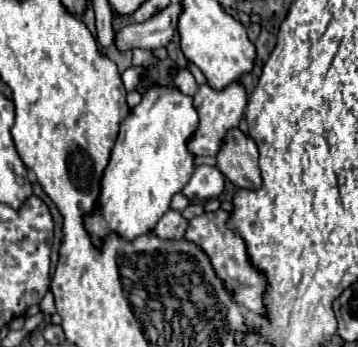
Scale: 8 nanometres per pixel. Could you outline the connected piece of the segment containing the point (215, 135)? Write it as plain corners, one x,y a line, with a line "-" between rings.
234,81
234,83
226,85
220,91
212,89
210,85
202,85
198,89
198,93
194,95
194,107
196,107
198,115
200,115
200,127
194,133
188,149
194,155
218,155
226,133
230,129
238,129
238,125
240,125
240,121
244,117
246,103
248,103
248,95
246,95
246,89
244,89
242,81

